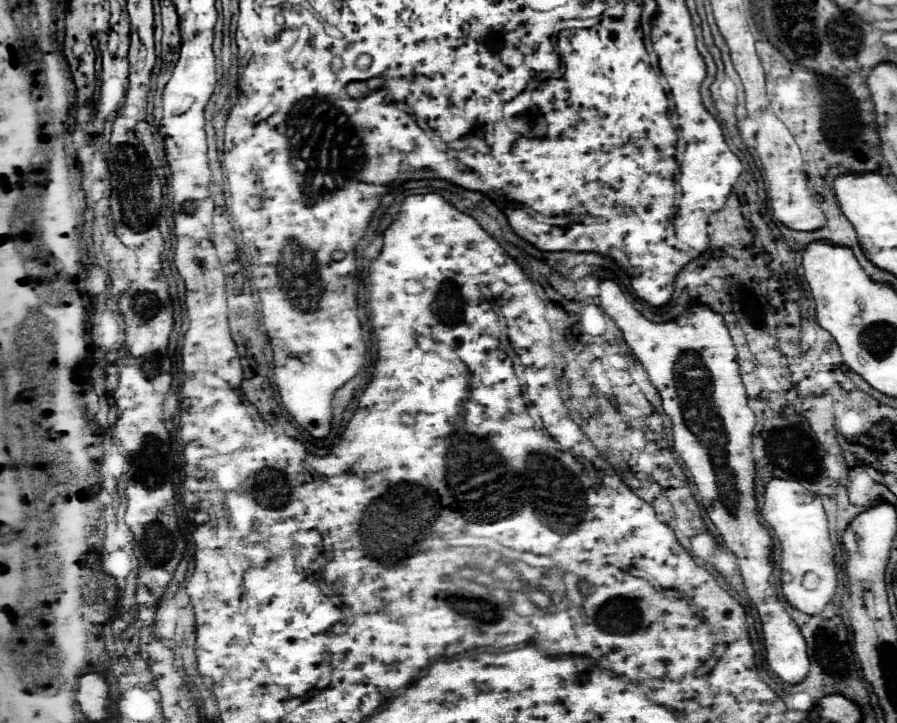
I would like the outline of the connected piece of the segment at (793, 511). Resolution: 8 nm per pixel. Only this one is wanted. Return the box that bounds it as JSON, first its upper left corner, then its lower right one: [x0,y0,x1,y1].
[762,479,836,613]

